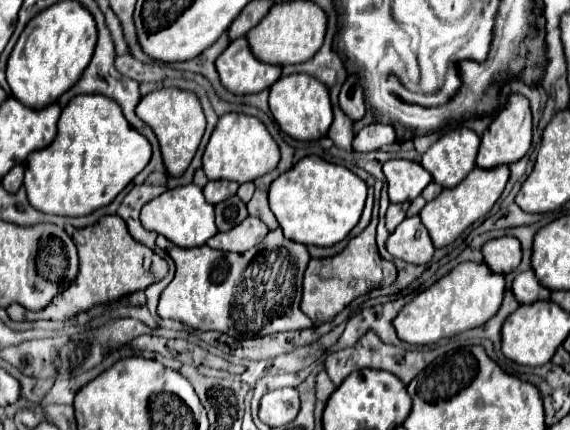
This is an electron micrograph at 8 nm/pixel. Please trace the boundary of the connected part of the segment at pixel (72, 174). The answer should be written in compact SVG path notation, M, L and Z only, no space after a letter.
M75 97L69 101L69 105L63 109L59 117L59 133L55 141L41 151L33 151L23 163L27 199L41 213L83 217L109 205L133 181L133 177L141 173L149 159L149 141L127 123L123 113L119 113L115 101L107 101L107 97Z

